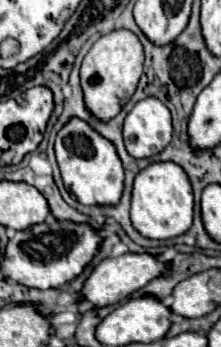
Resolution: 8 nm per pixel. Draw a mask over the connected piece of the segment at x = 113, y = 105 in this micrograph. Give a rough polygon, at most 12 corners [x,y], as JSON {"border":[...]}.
{"border":[[126,29],[92,45],[84,105],[110,121],[136,91],[144,51]]}

